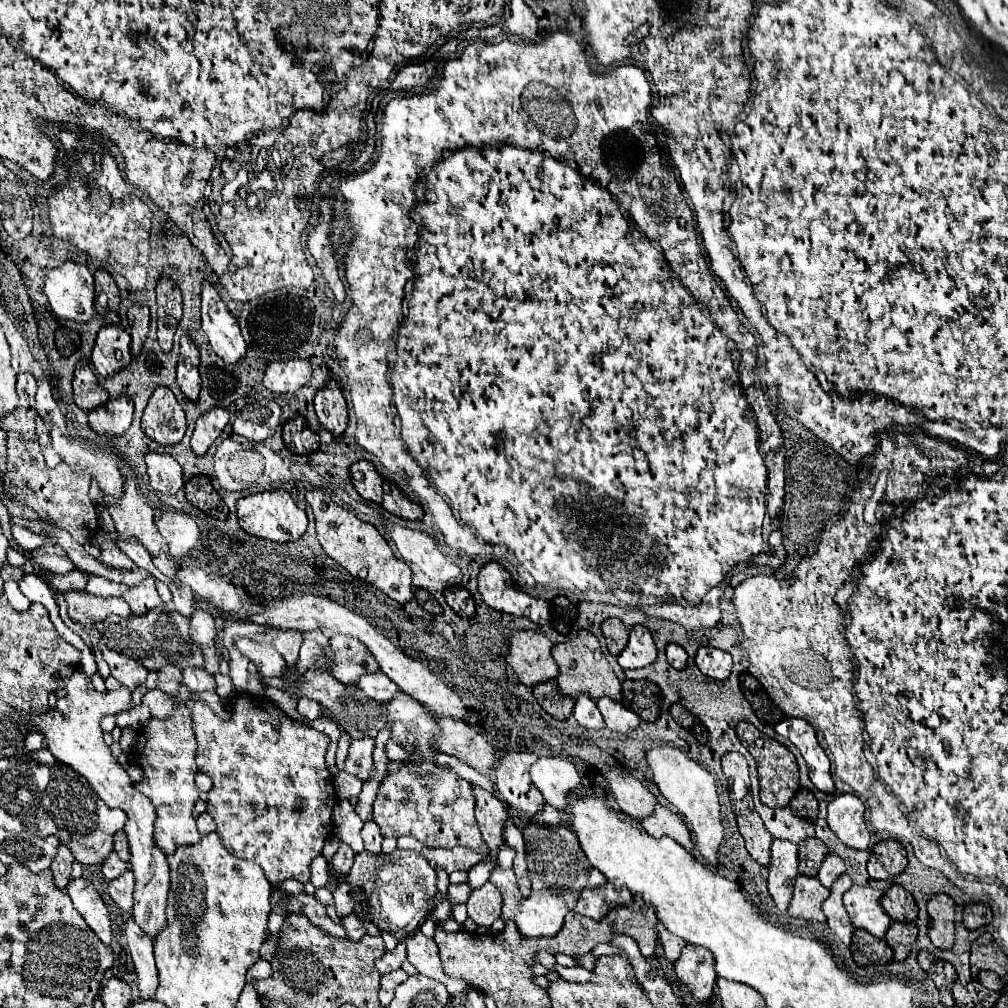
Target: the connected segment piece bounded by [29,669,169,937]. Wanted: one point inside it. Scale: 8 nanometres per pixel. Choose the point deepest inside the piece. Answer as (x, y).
(72, 730)

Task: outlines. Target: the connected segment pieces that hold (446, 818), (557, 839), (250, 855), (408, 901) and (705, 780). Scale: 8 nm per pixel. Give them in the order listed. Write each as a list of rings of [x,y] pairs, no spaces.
[[[401,763],[397,773],[383,779],[377,799],[373,803],[373,821],[379,825],[383,837],[411,835],[427,847],[469,847],[481,855],[487,855],[487,843],[479,833],[475,821],[475,797],[469,781],[461,779],[453,769],[437,767],[431,777],[413,777],[407,765]]]
[[[529,823],[523,827],[523,839],[525,839],[525,851],[527,851],[527,869],[531,879],[531,893],[529,897],[523,897],[519,893],[519,887],[515,883],[513,873],[513,859],[515,851],[511,851],[507,845],[501,845],[497,855],[497,865],[491,871],[491,883],[501,891],[503,895],[503,919],[515,921],[519,927],[519,933],[523,937],[553,937],[563,927],[563,919],[571,905],[577,903],[577,897],[583,889],[595,889],[601,887],[607,879],[601,871],[591,867],[587,861],[577,835],[563,827],[563,825],[539,825]]]
[[[237,693],[233,699],[231,699],[231,721],[223,721],[219,719],[211,707],[205,703],[205,701],[187,701],[187,709],[191,711],[191,719],[193,719],[193,733],[195,733],[195,739],[197,739],[197,755],[195,755],[195,761],[197,761],[197,767],[199,771],[207,773],[211,779],[213,779],[213,789],[209,791],[207,795],[207,813],[215,819],[217,823],[217,833],[221,837],[221,843],[223,847],[237,859],[247,859],[247,861],[255,861],[263,867],[265,871],[265,877],[269,879],[269,883],[273,885],[273,889],[277,889],[277,885],[285,879],[297,879],[297,881],[309,881],[311,877],[311,861],[321,855],[321,849],[323,849],[323,843],[327,839],[327,833],[329,833],[329,827],[331,825],[331,811],[333,811],[333,805],[337,801],[335,797],[335,787],[333,787],[333,781],[331,781],[331,773],[325,765],[325,753],[327,753],[327,747],[329,747],[329,737],[315,731],[315,729],[309,729],[305,725],[299,725],[295,723],[289,715],[285,715],[273,701],[269,701],[267,697],[255,697],[255,695],[249,695],[249,693]]]
[[[395,849],[391,855],[371,855],[367,851],[355,855],[355,863],[349,871],[349,883],[363,887],[369,897],[369,911],[373,923],[383,931],[393,933],[399,941],[411,937],[419,929],[427,915],[429,903],[437,893],[435,869],[427,863],[421,853]]]
[[[667,745],[659,749],[651,749],[647,753],[647,765],[653,773],[655,785],[661,789],[663,797],[677,809],[677,813],[683,817],[687,829],[691,829],[693,841],[699,847],[701,855],[707,859],[711,867],[717,867],[717,851],[724,837],[724,827],[721,825],[721,811],[719,811],[719,799],[717,799],[717,787],[715,779],[699,767],[693,759],[683,755],[679,749]]]

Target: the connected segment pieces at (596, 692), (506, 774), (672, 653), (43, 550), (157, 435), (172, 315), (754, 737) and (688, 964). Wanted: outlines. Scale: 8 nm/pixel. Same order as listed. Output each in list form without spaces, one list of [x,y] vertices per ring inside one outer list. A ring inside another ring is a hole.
[[[581,629],[577,637],[569,643],[559,643],[553,647],[553,659],[559,665],[559,677],[557,677],[557,687],[563,695],[577,697],[581,693],[587,693],[593,701],[601,697],[611,697],[611,699],[621,699],[621,683],[615,677],[613,669],[609,667],[605,655],[599,649],[599,641],[593,633]]]
[[[507,753],[497,769],[495,769],[495,785],[501,801],[507,805],[535,815],[543,809],[545,799],[539,795],[539,789],[531,783],[529,767],[537,761],[537,755],[533,753]]]
[[[675,643],[667,645],[667,661],[669,661],[669,665],[675,667],[675,669],[685,669],[685,663],[687,663],[687,653],[685,653],[685,649],[679,647],[679,645],[675,645]]]
[[[43,545],[39,549],[33,549],[29,555],[33,563],[37,563],[41,569],[47,569],[51,573],[69,573],[75,569],[73,561],[65,555],[65,551],[61,551],[61,547]]]
[[[155,389],[145,407],[141,429],[149,439],[153,439],[159,445],[175,445],[183,439],[185,415],[171,389]]]
[[[159,279],[157,281],[157,339],[165,353],[173,347],[173,335],[177,329],[177,323],[181,321],[181,291],[171,279]]]
[[[741,721],[737,725],[737,737],[747,747],[747,751],[753,755],[753,759],[757,761],[759,787],[761,787],[761,803],[765,803],[767,807],[787,807],[787,803],[793,799],[795,791],[799,789],[799,769],[797,769],[795,755],[785,745],[781,745],[779,741],[759,733],[747,721]]]
[[[687,945],[675,963],[675,973],[691,989],[697,1001],[703,1003],[713,995],[717,975],[713,969],[711,951],[705,947]]]

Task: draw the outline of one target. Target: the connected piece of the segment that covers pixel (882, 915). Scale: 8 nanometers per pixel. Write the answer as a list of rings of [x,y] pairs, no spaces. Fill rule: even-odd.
[[[853,885],[843,895],[843,905],[855,929],[865,929],[867,933],[883,939],[887,927],[891,925],[891,919],[887,917],[883,907],[879,907],[879,899],[881,891],[873,887]]]

